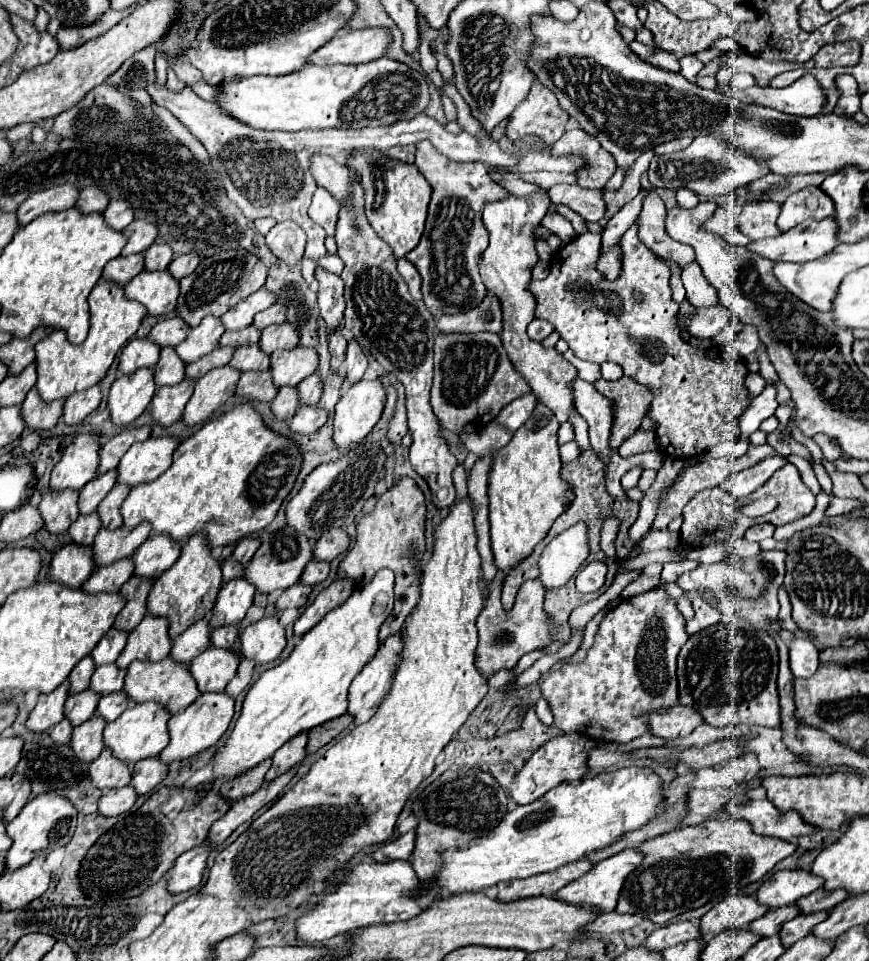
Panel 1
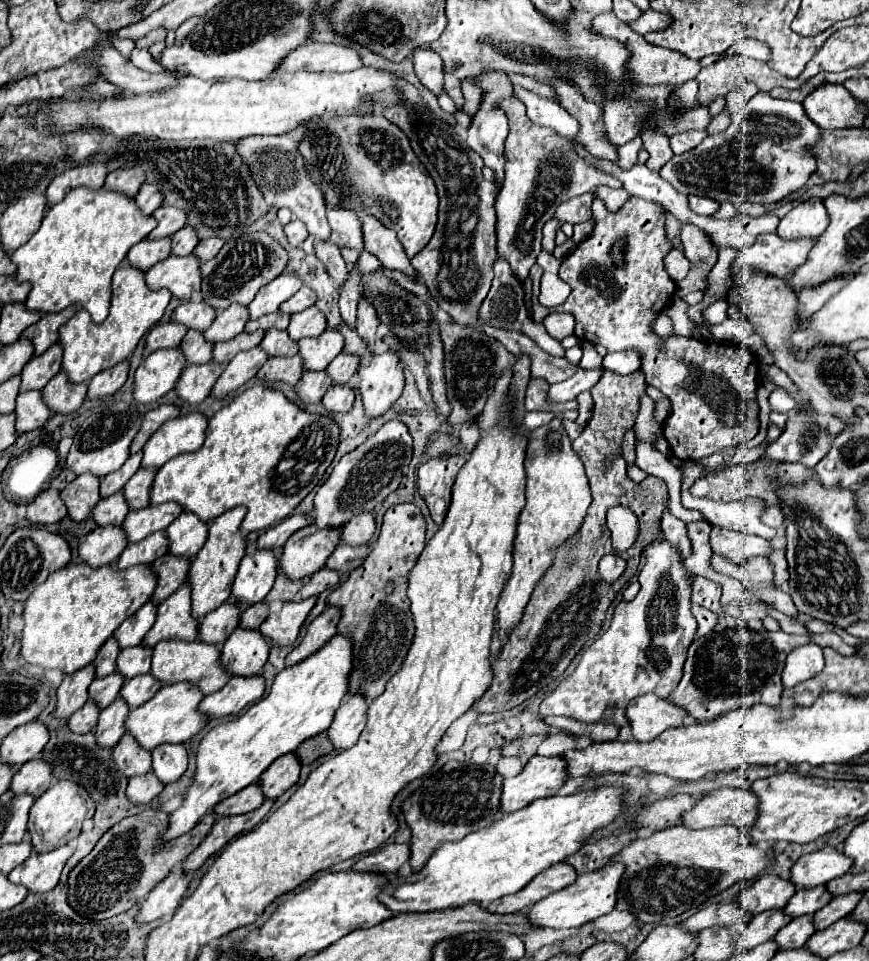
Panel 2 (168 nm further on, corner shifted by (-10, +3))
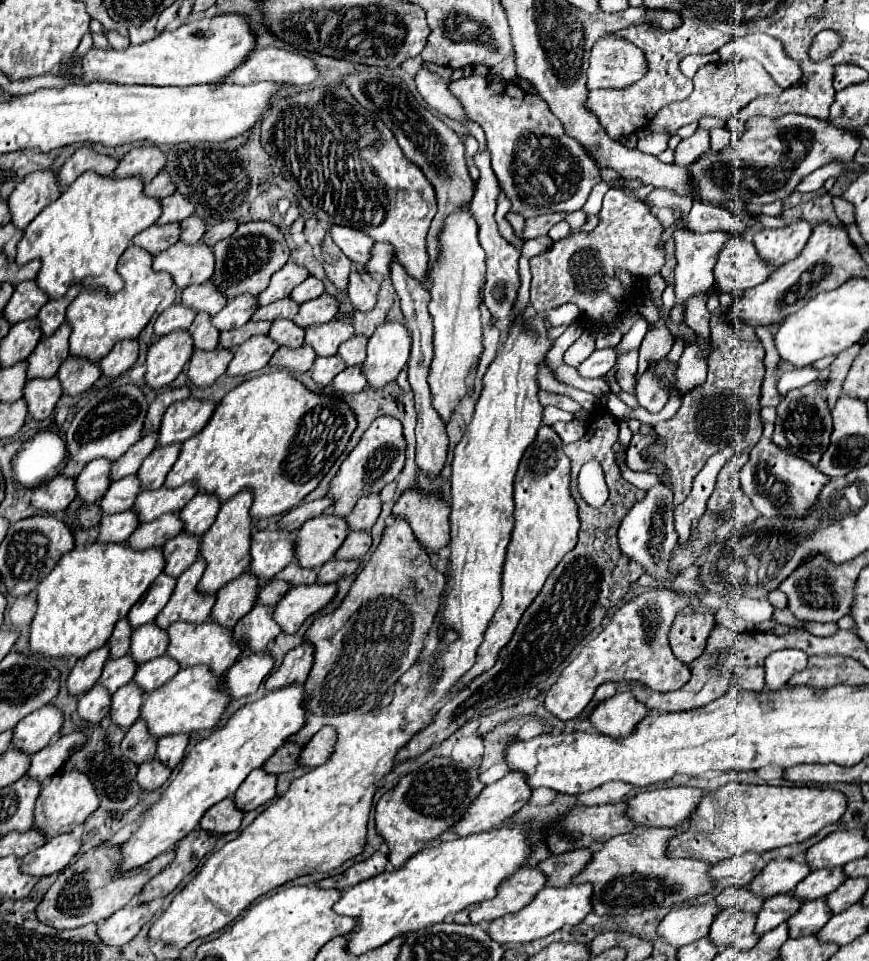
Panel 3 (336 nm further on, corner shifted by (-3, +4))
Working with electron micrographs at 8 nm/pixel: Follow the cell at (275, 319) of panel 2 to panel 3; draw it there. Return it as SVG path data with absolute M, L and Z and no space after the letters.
M282 298L272 302L270 306L258 308L250 320L276 320L276 318L294 318L294 312L298 312L298 304L292 302L290 298Z

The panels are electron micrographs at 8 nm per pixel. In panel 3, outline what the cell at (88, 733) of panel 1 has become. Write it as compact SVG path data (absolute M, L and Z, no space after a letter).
M134 682L122 686L118 692L112 694L112 706L110 706L110 722L118 728L130 728L138 718L138 708L142 704L142 690L134 686Z

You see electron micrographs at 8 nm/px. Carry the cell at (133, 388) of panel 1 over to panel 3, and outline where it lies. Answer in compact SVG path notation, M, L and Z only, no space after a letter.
M186 330L162 336L148 348L144 380L150 388L168 386L192 356L192 342Z

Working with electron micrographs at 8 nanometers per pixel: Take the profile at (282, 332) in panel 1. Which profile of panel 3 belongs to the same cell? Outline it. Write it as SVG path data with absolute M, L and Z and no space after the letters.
M318 296L312 302L300 304L298 314L294 316L294 324L302 326L302 328L308 328L308 326L314 326L314 324L326 324L334 318L336 310L338 310L338 302L334 298Z

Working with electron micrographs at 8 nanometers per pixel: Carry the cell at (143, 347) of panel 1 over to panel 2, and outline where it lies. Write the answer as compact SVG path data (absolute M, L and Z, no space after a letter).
M173 321L157 323L147 335L147 349L159 351L159 349L169 349L169 347L179 347L185 333L187 333L185 325L179 325Z

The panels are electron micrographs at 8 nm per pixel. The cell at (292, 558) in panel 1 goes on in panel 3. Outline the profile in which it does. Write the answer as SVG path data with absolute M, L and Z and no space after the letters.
M320 514L306 522L294 540L294 556L302 568L320 568L348 536L346 520L336 514Z

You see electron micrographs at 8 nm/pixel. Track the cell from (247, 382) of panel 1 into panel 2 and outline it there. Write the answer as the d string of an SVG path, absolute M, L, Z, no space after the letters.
M299 355L293 357L271 357L269 363L265 363L259 373L257 379L265 381L265 383L289 383L289 385L297 385L297 381L303 375L303 363Z

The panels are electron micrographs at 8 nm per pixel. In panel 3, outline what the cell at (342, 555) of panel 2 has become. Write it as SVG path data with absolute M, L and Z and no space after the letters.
M350 532L344 540L344 544L336 550L334 558L342 560L358 560L364 558L364 554L370 550L372 538L368 532Z

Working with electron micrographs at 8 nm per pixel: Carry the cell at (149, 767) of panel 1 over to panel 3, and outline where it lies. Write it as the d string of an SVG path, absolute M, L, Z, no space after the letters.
M172 734L172 736L162 736L156 742L156 758L168 766L170 770L180 764L184 758L184 750L188 746L188 734Z

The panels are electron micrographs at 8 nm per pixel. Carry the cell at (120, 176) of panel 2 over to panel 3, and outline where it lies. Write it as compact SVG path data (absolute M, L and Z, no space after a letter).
M134 148L130 150L112 172L112 178L142 178L144 184L148 184L162 168L162 162L166 162L164 154L158 148Z

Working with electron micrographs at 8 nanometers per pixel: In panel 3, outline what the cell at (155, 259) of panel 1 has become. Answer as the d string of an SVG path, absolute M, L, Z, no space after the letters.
M190 216L190 218L182 220L182 224L180 224L180 242L196 244L196 242L200 242L204 230L206 230L206 224L198 216Z

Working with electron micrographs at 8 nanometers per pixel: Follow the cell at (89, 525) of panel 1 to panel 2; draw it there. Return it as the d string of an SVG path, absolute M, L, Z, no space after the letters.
M119 493L107 497L107 499L101 499L95 509L93 509L93 519L99 523L99 525L121 525L123 519L127 517L129 513L129 505L125 503L125 497Z

